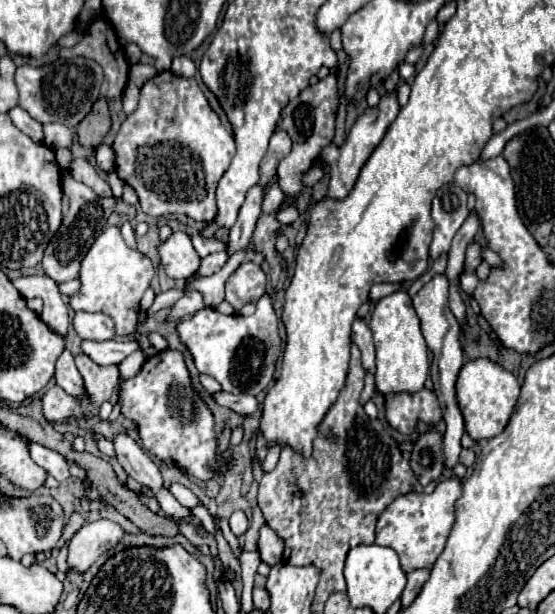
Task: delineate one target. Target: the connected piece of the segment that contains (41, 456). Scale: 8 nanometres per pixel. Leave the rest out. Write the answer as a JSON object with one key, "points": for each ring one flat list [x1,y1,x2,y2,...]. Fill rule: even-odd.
{"points":[[27,442,29,446,29,452,33,456,33,460,45,468,45,472,49,472,55,480,59,482,65,482,71,474,69,474,69,464,68,461,55,450,49,450,37,442]]}

